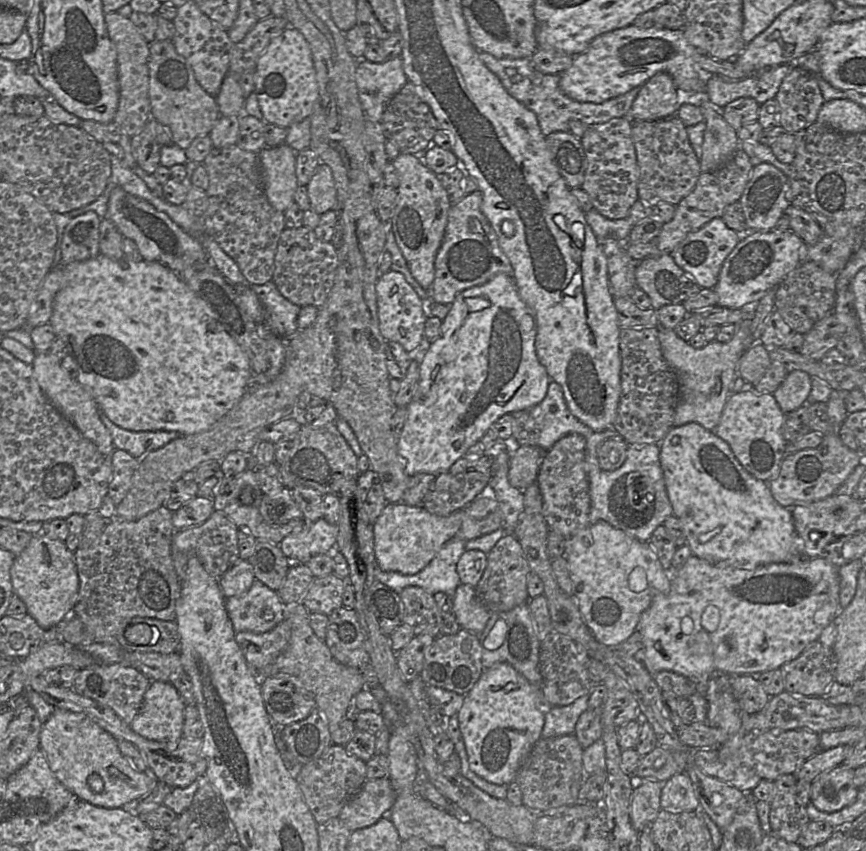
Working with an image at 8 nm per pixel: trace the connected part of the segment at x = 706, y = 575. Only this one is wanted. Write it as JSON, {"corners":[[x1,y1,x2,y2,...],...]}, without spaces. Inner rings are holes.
{"corners":[[695,555,689,557,680,567,675,568,671,577,671,589,666,595,659,594,654,597,651,605,642,613,636,630,643,636,644,649,638,651,635,657,642,661,647,670,654,674,667,670,683,675,690,680,704,681,715,673,728,673,739,675,757,676,762,672,780,669,784,664,797,658,812,642,818,640,823,629,834,621,840,611,840,578,838,567,823,558,802,558,786,563,771,563,760,565,756,568,744,568,741,566,721,567,715,563,699,558],[716,606,720,613,720,622,713,632,707,632,701,625,701,617,706,607],[699,643,699,653,692,654,690,645]]}

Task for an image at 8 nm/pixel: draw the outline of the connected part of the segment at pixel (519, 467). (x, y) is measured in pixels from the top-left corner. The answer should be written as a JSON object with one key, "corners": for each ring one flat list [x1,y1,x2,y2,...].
{"corners":[[511,446,509,483,523,491,536,482,543,454,537,446]]}

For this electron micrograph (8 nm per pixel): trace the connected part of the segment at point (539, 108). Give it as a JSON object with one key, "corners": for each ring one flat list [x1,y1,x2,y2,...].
{"corners":[[479,51,479,57,487,68,499,78,506,91,536,114,544,136,558,131,569,132,568,124,570,120,578,120,590,126,607,122,613,118,629,117,629,110,640,91,640,87,635,87,625,94,599,104,579,102,562,92,559,87,559,75,543,74,537,71,530,58,496,58,483,51]]}

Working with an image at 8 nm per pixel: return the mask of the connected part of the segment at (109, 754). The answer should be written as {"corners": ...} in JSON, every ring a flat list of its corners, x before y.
{"corners":[[55,708,47,721,42,723,39,748,43,751,56,778,79,800,94,806,128,809,129,806,133,806,133,803,147,795,156,781,148,771,137,771,121,754,117,740,83,713]]}

